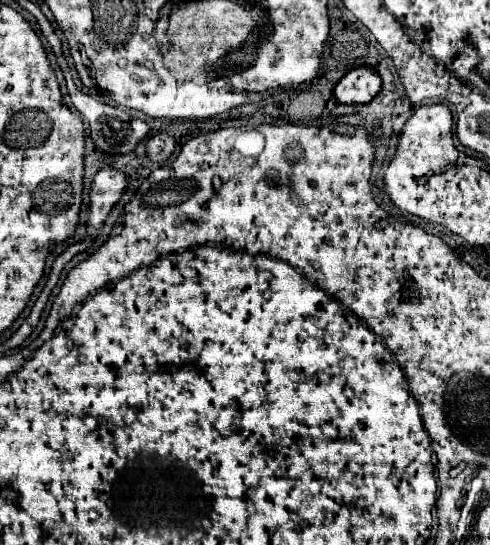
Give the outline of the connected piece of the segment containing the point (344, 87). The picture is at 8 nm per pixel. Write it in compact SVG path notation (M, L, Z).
M373 67L349 71L333 89L337 103L369 103L381 89L381 77Z

